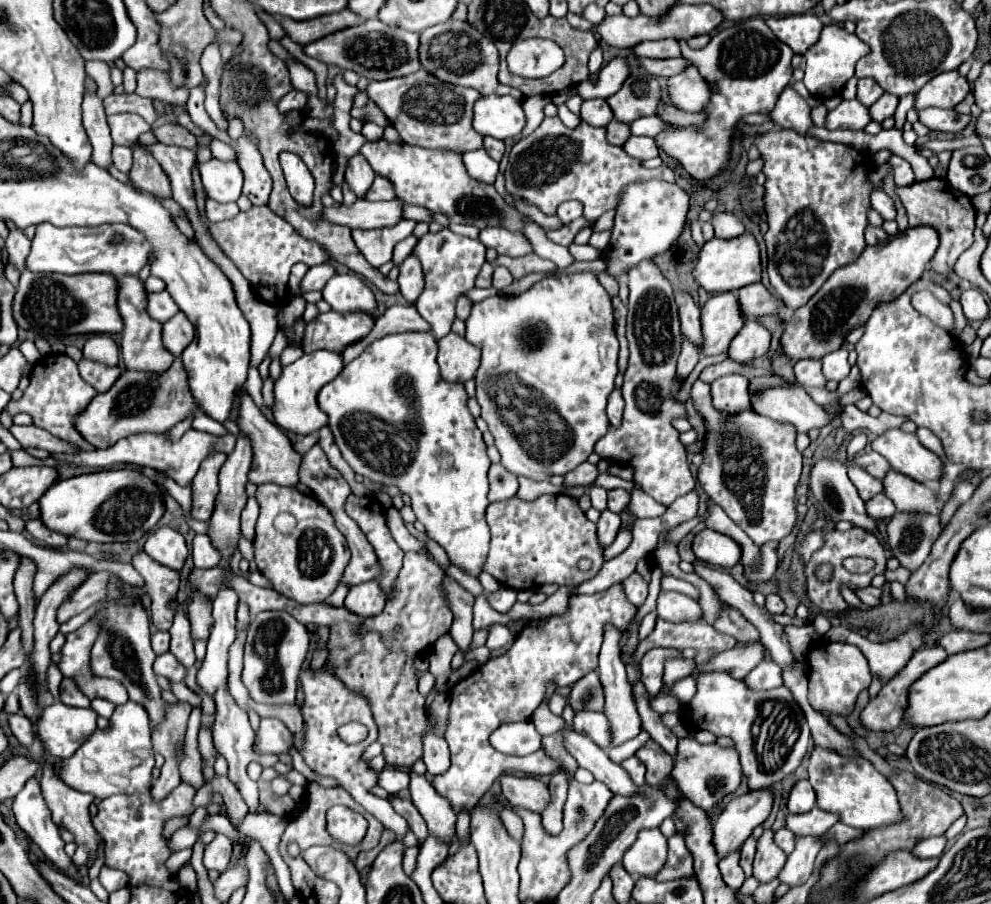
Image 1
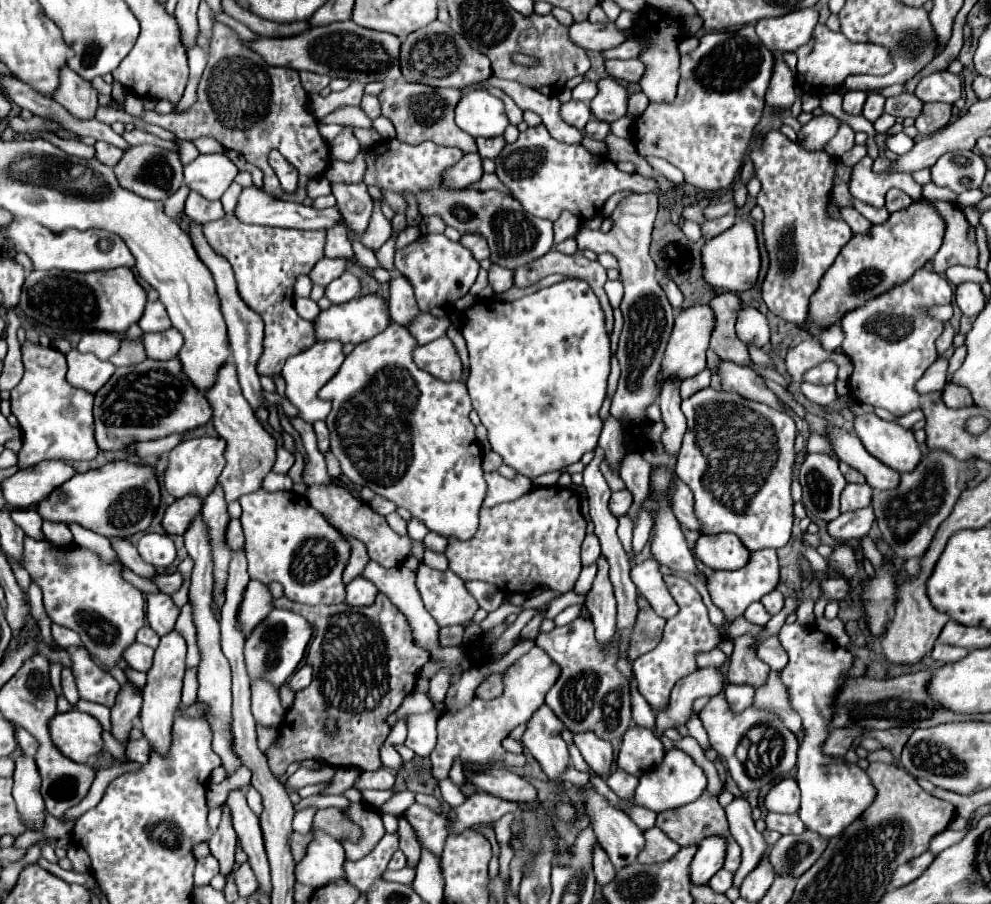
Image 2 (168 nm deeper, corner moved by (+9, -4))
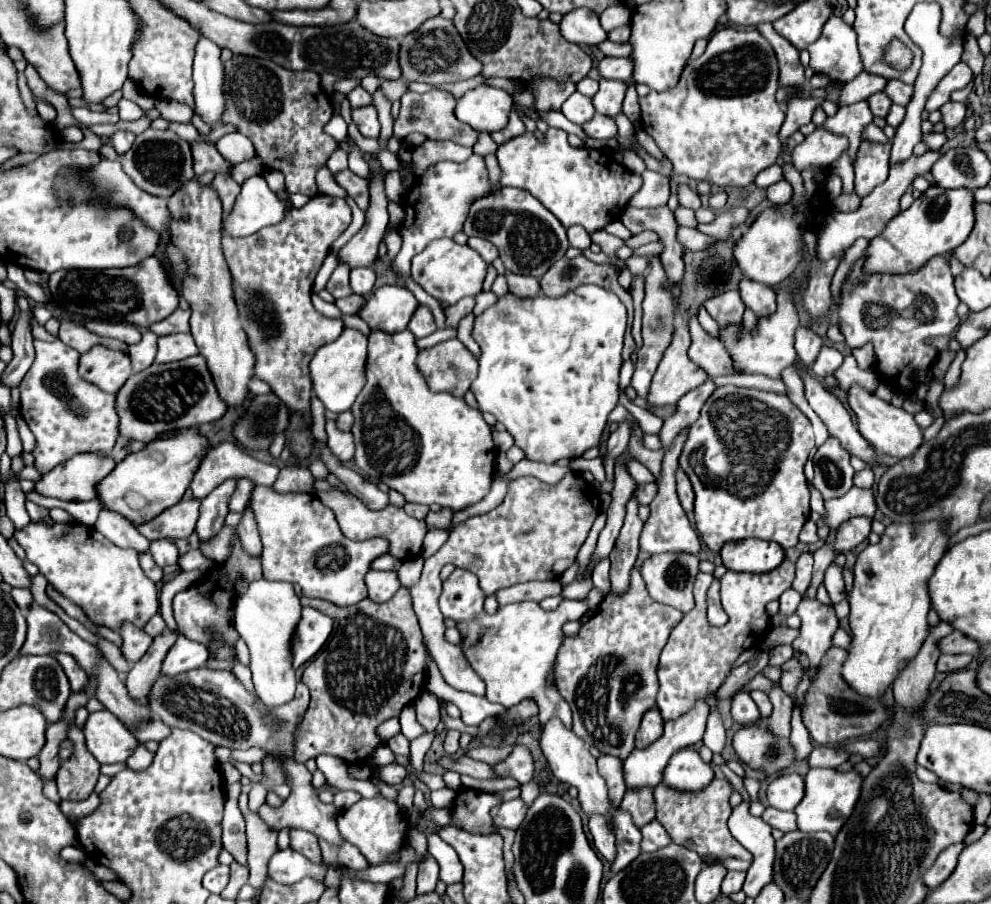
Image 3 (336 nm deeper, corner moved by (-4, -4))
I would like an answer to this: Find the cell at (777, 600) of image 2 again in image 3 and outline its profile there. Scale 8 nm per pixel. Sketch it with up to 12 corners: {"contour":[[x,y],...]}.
{"contour":[[795,589],[779,597],[779,613],[773,615],[773,625],[797,611],[801,593]]}

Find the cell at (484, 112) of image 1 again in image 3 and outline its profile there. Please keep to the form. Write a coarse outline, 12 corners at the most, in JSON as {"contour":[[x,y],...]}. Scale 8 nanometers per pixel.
{"contour":[[479,85],[457,99],[455,117],[477,131],[507,125],[513,97]]}

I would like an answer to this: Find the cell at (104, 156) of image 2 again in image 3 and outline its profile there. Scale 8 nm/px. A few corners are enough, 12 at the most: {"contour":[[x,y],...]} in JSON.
{"contour":[[117,131],[111,145],[119,155],[131,149],[135,135],[131,131]]}

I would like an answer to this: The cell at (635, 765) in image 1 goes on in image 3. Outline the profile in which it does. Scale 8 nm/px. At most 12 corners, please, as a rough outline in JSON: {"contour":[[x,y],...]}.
{"contour":[[629,789],[621,809],[637,827],[655,819],[653,789]]}

